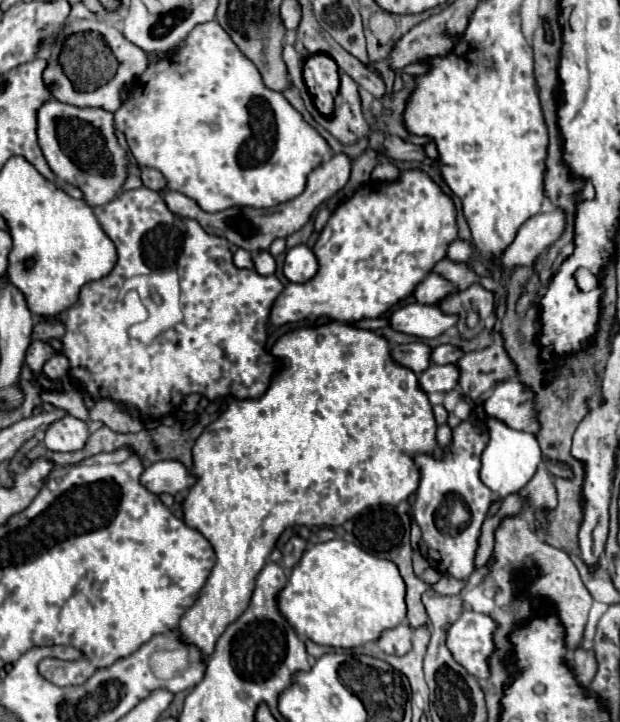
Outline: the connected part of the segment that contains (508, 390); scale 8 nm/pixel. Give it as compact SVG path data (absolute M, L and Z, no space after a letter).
M508 378L492 388L492 396L482 402L486 416L502 420L514 430L538 432L536 412L532 406L532 394L522 386L518 378Z

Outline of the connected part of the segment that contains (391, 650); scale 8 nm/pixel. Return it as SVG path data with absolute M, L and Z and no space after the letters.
M404 622L404 624L396 626L396 628L384 630L384 632L380 634L380 638L376 640L376 646L378 646L380 650L384 650L386 654L402 656L402 654L406 654L406 652L412 648L410 636L412 636L410 626Z

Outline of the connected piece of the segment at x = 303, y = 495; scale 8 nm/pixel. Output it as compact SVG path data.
M330 322L330 324L318 326L318 328L314 328L314 326L300 328L290 334L284 334L272 346L272 356L280 358L282 362L288 360L288 366L276 368L268 390L260 398L246 398L246 400L234 398L228 404L228 408L212 424L206 426L206 430L202 432L202 436L196 440L194 448L192 448L192 458L194 458L192 476L196 478L196 484L188 490L188 496L182 502L184 522L190 528L196 528L212 544L212 548L216 552L216 564L208 576L208 582L200 590L198 602L194 606L190 606L188 612L182 616L176 632L184 644L196 646L202 652L204 660L208 660L214 654L214 644L218 642L222 632L234 620L238 620L238 616L242 616L242 612L248 608L250 596L254 592L254 580L256 580L258 572L264 568L264 564L268 562L268 556L284 528L302 526L302 524L304 526L340 526L346 520L364 512L366 508L396 506L402 500L408 500L414 494L414 490L418 488L418 470L414 468L414 462L410 460L410 456L414 452L432 452L436 446L436 420L434 420L428 396L418 388L416 374L410 372L408 368L394 364L390 360L388 342L382 336L374 334L372 330L360 330L350 324L342 324L342 322Z

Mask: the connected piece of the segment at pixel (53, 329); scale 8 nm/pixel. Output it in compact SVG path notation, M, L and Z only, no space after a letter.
M36 322L31 334L31 339L49 341L53 338L61 338L64 335L64 326L58 322Z

